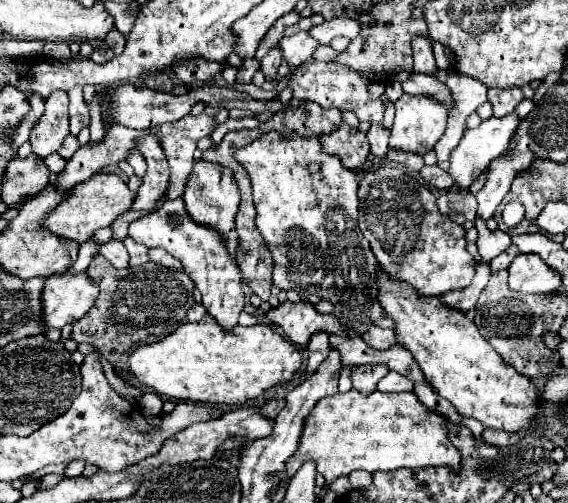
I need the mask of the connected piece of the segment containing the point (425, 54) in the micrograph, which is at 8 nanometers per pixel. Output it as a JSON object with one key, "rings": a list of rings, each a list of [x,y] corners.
{"rings":[[[417,35],[411,39],[411,47],[413,47],[413,71],[415,73],[435,73],[437,65],[435,65],[435,57],[433,57],[433,49],[431,49],[431,39],[425,35]]]}

